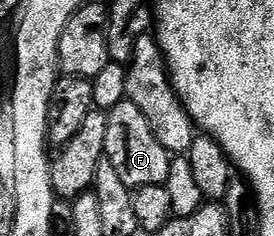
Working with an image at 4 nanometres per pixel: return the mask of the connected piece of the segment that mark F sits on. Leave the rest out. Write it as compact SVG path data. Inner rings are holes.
M125 100L118 107L107 110L106 139L104 140L104 155L107 161L118 171L118 179L130 190L138 190L155 185L167 186L172 157L158 143L146 115L134 107L134 103Z

